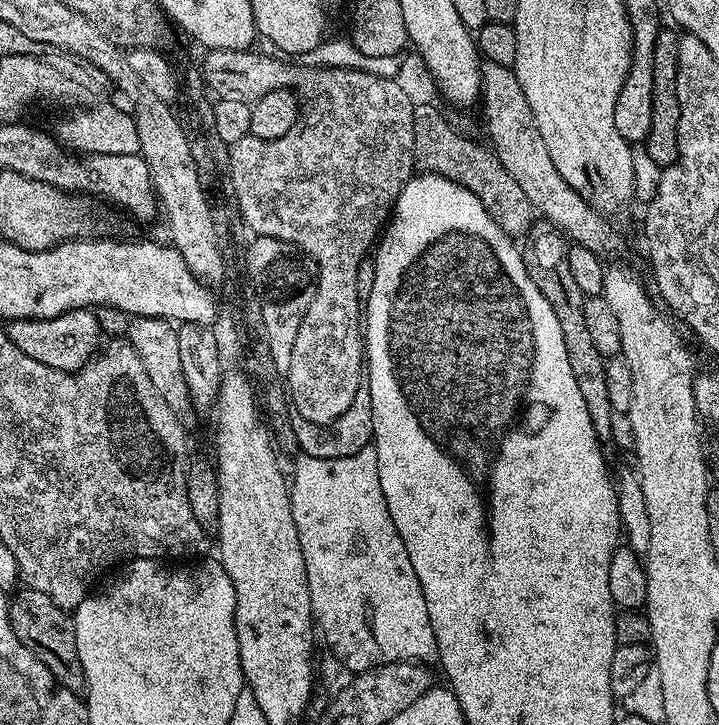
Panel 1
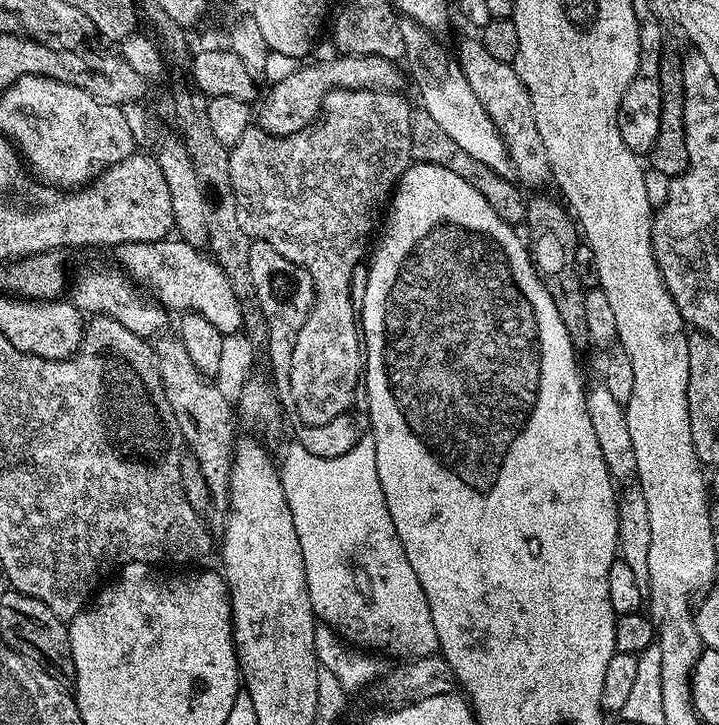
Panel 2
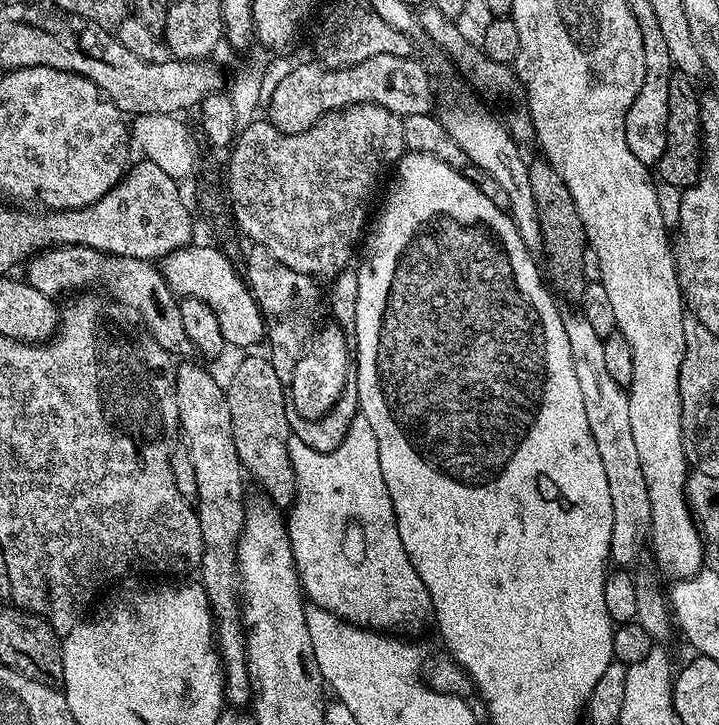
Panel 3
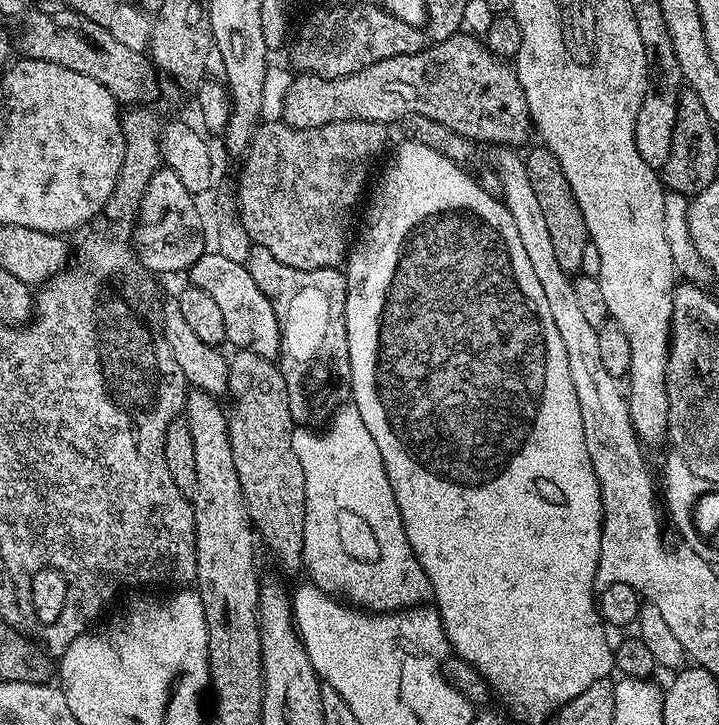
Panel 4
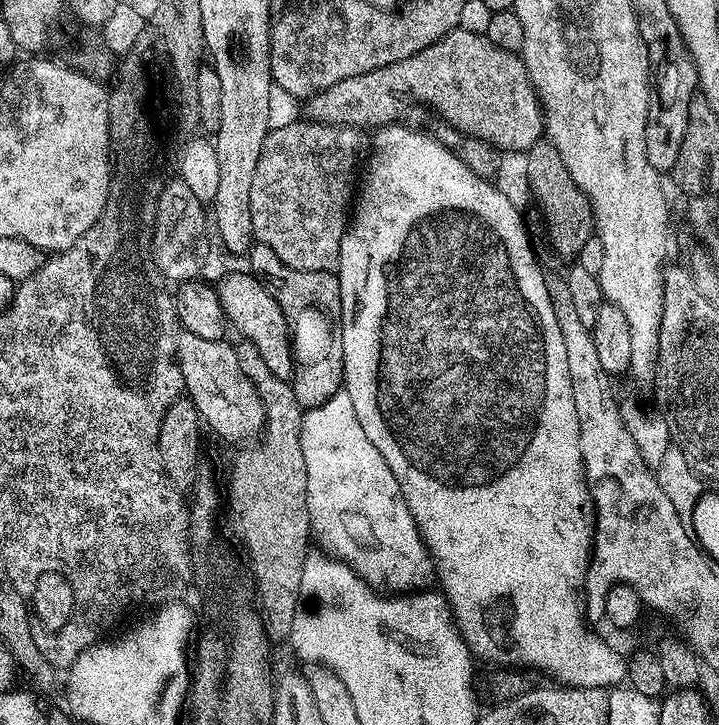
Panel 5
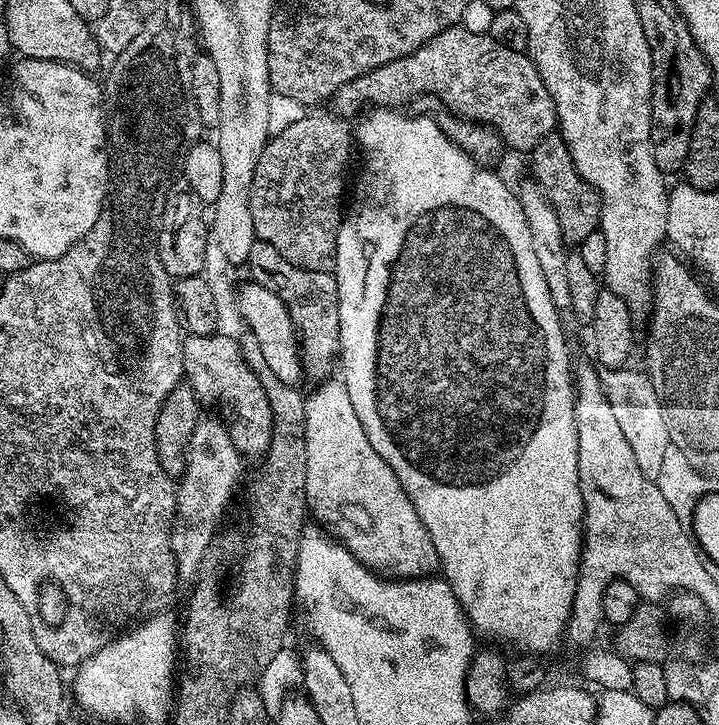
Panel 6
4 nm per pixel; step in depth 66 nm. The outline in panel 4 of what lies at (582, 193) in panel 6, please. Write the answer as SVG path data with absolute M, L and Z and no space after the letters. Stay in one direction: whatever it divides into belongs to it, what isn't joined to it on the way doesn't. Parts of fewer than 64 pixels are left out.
M537 146L532 153L524 156L524 165L526 175L530 178L530 186L534 190L534 195L538 197L542 215L546 218L558 266L562 266L562 270L566 273L579 273L582 254L590 242L586 230L586 218L574 198L574 190L570 190L570 182L566 182L566 174L562 174L562 166L558 166L558 158L548 148Z

